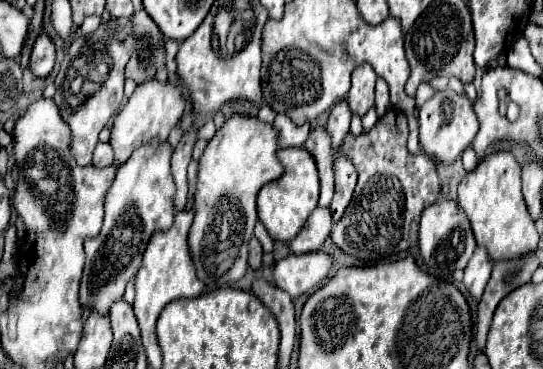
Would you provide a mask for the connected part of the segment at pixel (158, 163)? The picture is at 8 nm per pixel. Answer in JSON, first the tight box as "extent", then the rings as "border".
{"extent":[81,141,175,313],"border":[[[149,141],[135,149],[127,163],[115,175],[115,181],[105,197],[105,219],[97,239],[85,243],[85,271],[81,279],[81,305],[107,313],[121,299],[127,281],[139,271],[141,257],[149,237],[155,231],[167,231],[173,223],[175,181],[171,177],[173,147],[169,141]]]}

